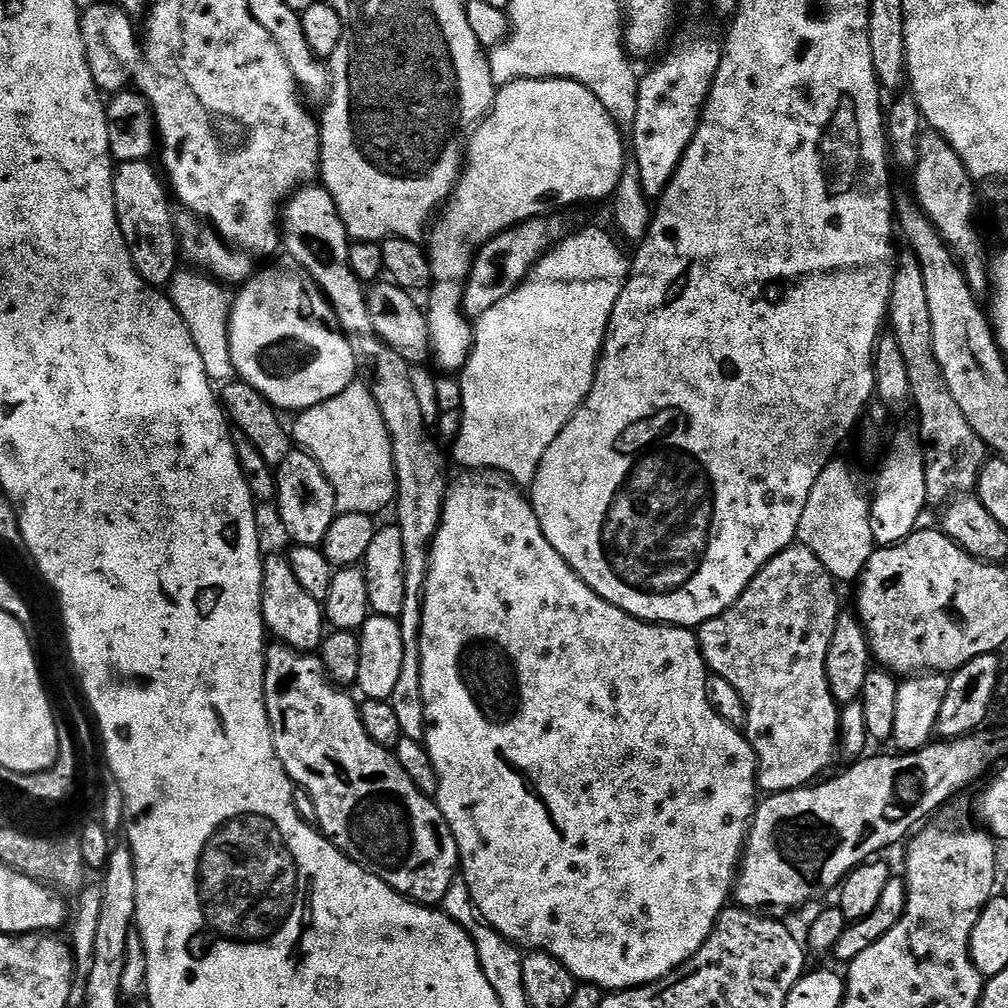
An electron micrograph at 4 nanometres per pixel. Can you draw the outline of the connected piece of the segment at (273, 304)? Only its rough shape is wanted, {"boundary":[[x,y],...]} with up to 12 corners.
{"boundary":[[295,262],[228,323],[236,376],[281,413],[346,390],[354,350]]}

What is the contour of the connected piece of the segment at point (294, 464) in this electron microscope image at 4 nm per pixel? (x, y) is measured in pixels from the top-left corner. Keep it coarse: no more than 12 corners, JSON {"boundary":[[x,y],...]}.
{"boundary":[[293,450],[275,469],[284,532],[319,549],[338,515],[313,456]]}

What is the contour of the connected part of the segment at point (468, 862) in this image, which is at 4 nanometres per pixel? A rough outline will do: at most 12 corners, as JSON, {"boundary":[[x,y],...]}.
{"boundary":[[460,484],[420,627],[488,927],[699,957],[758,807],[703,651]]}

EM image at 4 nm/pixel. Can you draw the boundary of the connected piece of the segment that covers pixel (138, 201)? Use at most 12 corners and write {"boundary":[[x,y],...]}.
{"boundary":[[148,160],[115,169],[120,229],[147,284],[181,259],[173,201]]}

